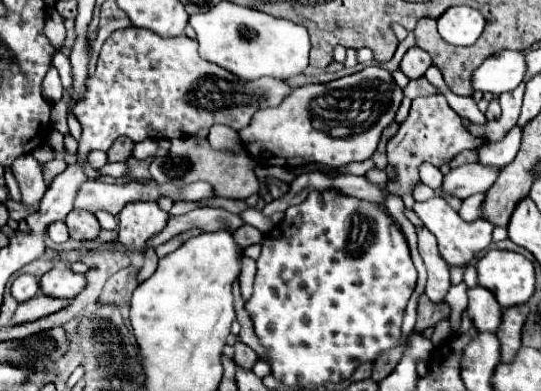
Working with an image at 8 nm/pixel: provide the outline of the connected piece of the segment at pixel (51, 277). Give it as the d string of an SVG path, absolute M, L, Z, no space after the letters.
M51 269L39 279L39 289L43 295L55 295L59 299L71 299L85 287L85 277L73 273L71 269Z

